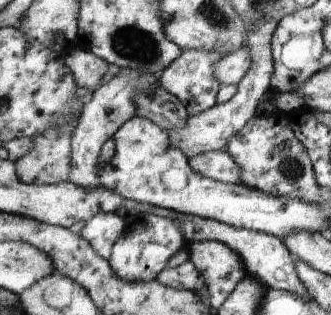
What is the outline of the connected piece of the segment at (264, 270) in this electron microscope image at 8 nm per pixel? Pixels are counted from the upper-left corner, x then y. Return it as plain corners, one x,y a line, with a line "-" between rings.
181,213
177,219
184,228
185,238
189,244
193,242
205,242
205,240
215,240
227,244
243,260
248,275
257,278
268,289
280,289
297,294
307,294
308,289
301,282
297,274
296,258
287,248
285,242
277,236
265,234
265,232
255,232
247,228
237,228
213,218
203,218
201,216
186,215

